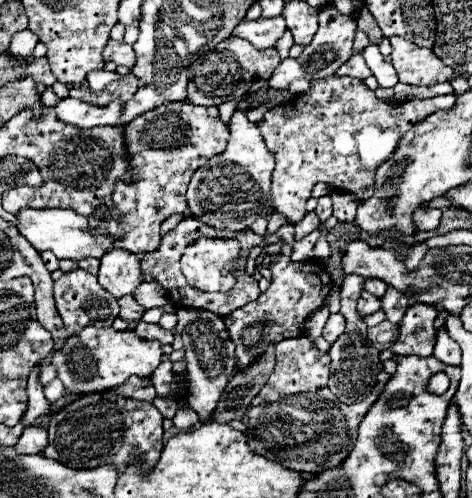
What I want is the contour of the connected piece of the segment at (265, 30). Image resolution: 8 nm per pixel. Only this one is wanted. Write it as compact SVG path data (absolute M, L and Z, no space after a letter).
M274 16L274 18L242 20L234 28L232 34L252 42L256 48L272 48L276 44L276 40L284 34L284 30L286 30L286 24L284 24L282 16Z

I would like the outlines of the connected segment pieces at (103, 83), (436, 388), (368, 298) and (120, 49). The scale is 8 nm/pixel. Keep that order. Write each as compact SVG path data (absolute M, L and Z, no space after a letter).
M94 70L90 72L90 76L86 76L86 82L92 90L104 90L112 80L116 80L116 72L108 72L108 70Z
M436 374L428 380L428 390L432 394L444 394L448 390L448 376L446 374Z
M364 290L360 300L358 300L358 312L360 312L360 316L368 316L368 314L374 314L378 310L380 310L380 300Z
M110 40L108 46L104 48L104 60L112 60L112 62L124 64L128 68L132 68L136 64L132 46L128 46L126 42L114 42L114 40Z

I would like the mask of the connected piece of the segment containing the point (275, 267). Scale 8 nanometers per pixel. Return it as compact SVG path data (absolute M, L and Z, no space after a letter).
M280 256L274 260L274 264L270 266L272 270L272 284L266 292L262 292L258 296L258 300L234 310L232 314L226 316L226 330L230 332L230 338L234 340L236 344L236 370L238 372L244 372L248 366L250 366L250 356L254 356L258 350L254 348L252 352L246 350L242 346L242 340L240 340L240 334L244 328L248 328L254 320L268 320L270 322L270 334L266 336L266 342L270 344L276 344L280 340L286 340L286 338L298 338L298 336L304 336L304 322L306 318L310 316L310 312L318 310L328 292L330 292L330 276L328 272L324 270L324 266L320 262L292 262L288 256Z

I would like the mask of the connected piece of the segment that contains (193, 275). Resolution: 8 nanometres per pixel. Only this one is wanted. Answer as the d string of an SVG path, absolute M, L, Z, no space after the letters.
M200 238L186 248L182 256L182 274L192 288L208 292L226 292L236 279L232 272L222 275L222 268L233 263L240 252L238 240Z

